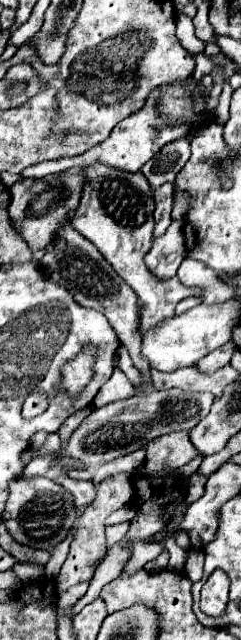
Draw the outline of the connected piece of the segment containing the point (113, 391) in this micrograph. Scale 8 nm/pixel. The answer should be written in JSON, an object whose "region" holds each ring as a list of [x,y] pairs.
{"region":[[[116,367],[114,373],[112,373],[112,379],[98,391],[92,405],[95,408],[100,408],[106,403],[112,403],[112,401],[118,401],[118,399],[125,399],[132,397],[136,391],[132,387],[132,383],[124,377],[124,373]]]}

